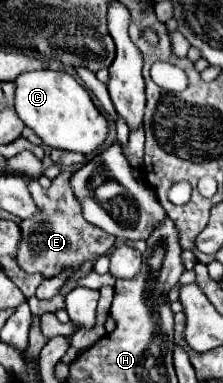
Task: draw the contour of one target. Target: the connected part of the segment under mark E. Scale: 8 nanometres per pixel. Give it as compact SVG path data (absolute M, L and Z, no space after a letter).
M61 172L47 190L37 188L33 198L37 200L37 206L43 212L41 216L27 218L19 224L23 238L19 242L17 262L25 272L41 272L47 278L53 278L65 266L69 266L71 270L77 270L85 260L105 254L115 244L115 236L101 232L101 228L97 228L95 224L89 224L83 218L81 206L69 186L69 176L71 172Z

